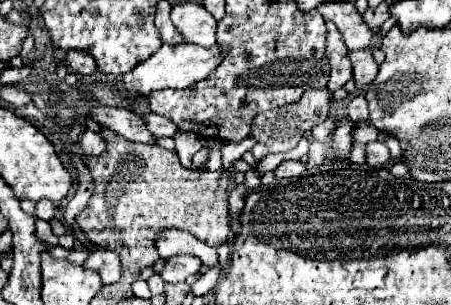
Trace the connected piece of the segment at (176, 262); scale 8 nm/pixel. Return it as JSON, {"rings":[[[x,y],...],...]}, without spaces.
{"rings":[[[173,255],[165,259],[165,267],[161,269],[161,277],[167,283],[181,283],[189,277],[189,273],[197,273],[201,269],[201,259],[195,255]]]}

